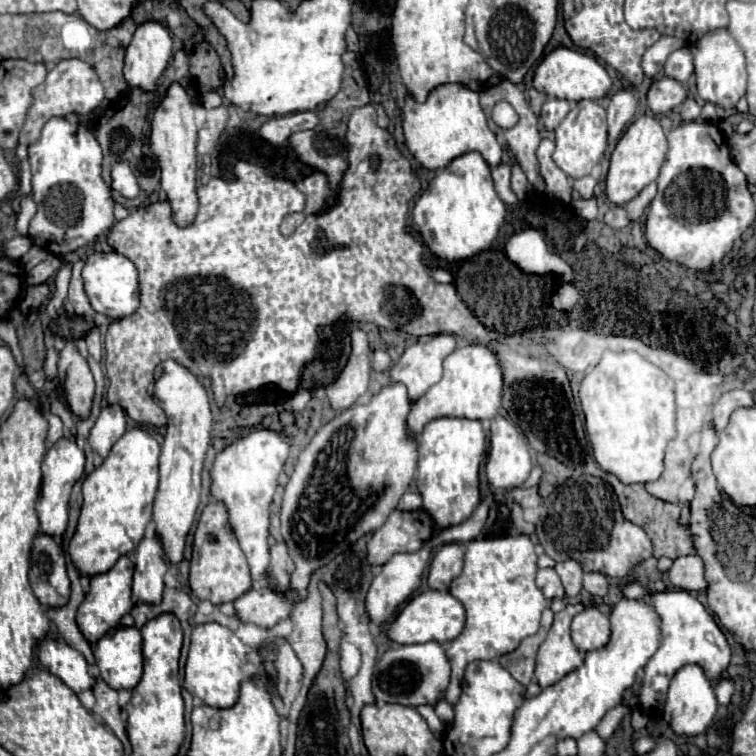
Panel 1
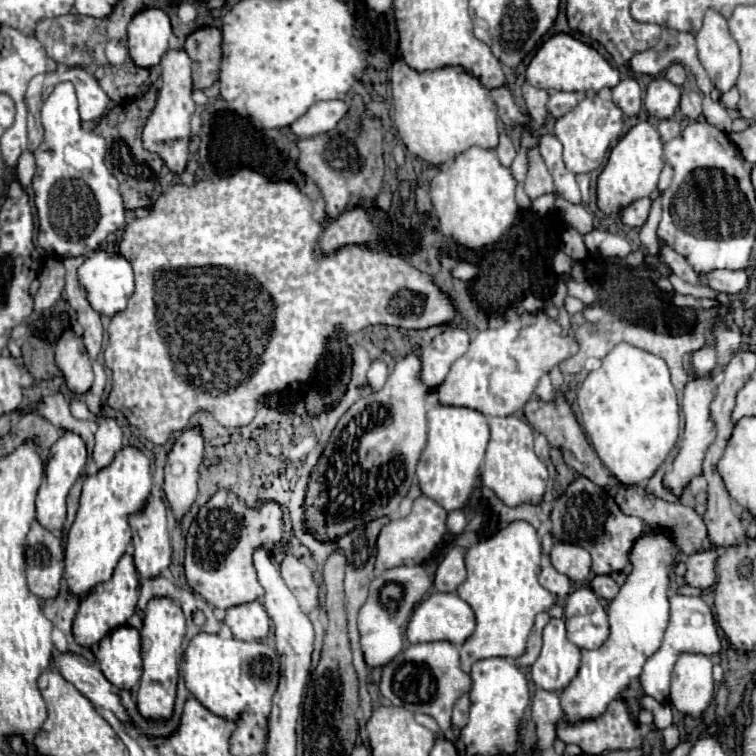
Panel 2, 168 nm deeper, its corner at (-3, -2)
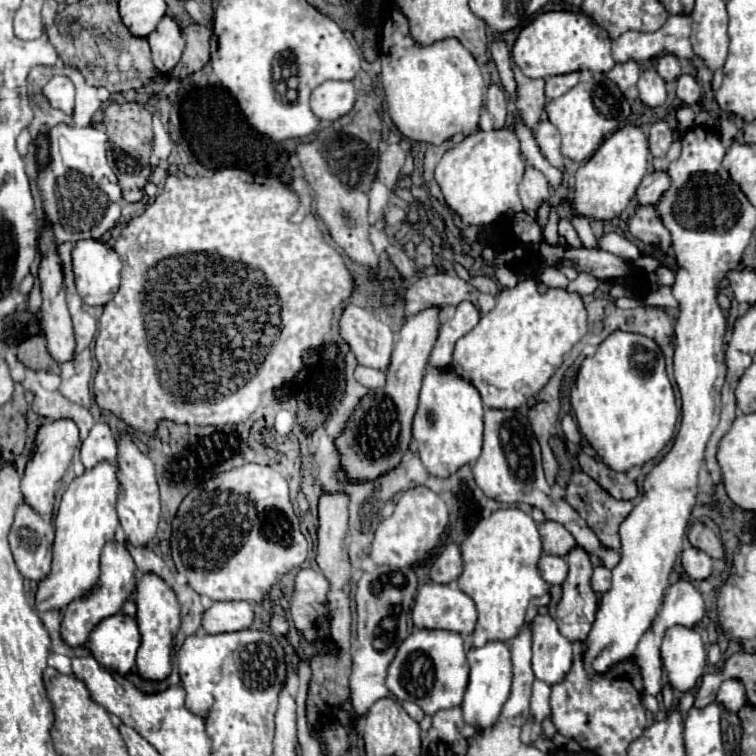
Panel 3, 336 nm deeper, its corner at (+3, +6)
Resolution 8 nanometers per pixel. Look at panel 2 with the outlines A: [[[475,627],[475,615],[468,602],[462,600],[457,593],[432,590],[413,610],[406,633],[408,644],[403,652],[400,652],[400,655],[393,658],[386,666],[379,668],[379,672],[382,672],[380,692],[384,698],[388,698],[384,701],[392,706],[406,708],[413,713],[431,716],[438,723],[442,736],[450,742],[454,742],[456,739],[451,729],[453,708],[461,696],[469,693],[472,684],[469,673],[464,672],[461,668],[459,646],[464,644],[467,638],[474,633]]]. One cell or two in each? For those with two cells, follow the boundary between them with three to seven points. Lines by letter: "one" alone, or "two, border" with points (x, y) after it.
A: two, border (408, 644), (446, 640), (451, 641), (458, 647)

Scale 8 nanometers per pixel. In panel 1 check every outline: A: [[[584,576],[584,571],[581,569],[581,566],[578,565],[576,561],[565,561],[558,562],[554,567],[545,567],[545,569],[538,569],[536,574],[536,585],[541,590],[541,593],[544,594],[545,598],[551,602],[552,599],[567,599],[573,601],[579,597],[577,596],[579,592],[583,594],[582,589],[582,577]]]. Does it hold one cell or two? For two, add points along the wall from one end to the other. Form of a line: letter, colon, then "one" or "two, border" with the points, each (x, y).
A: two, border (554, 567), (562, 585), (565, 598)

